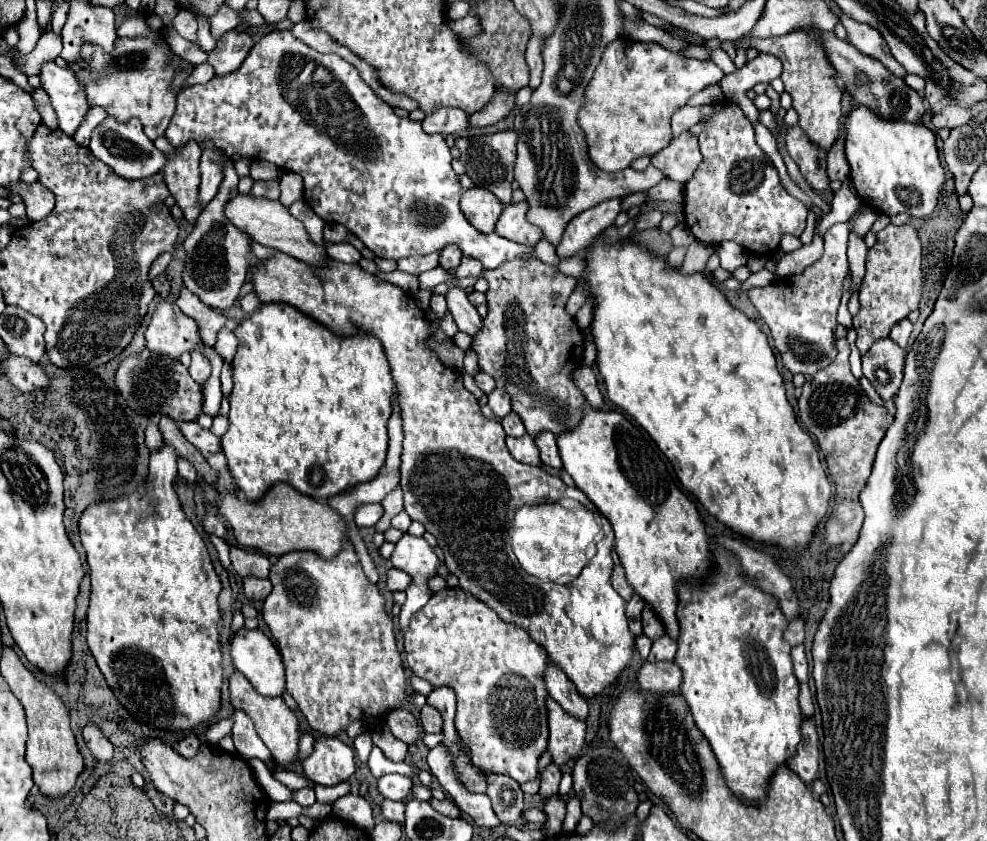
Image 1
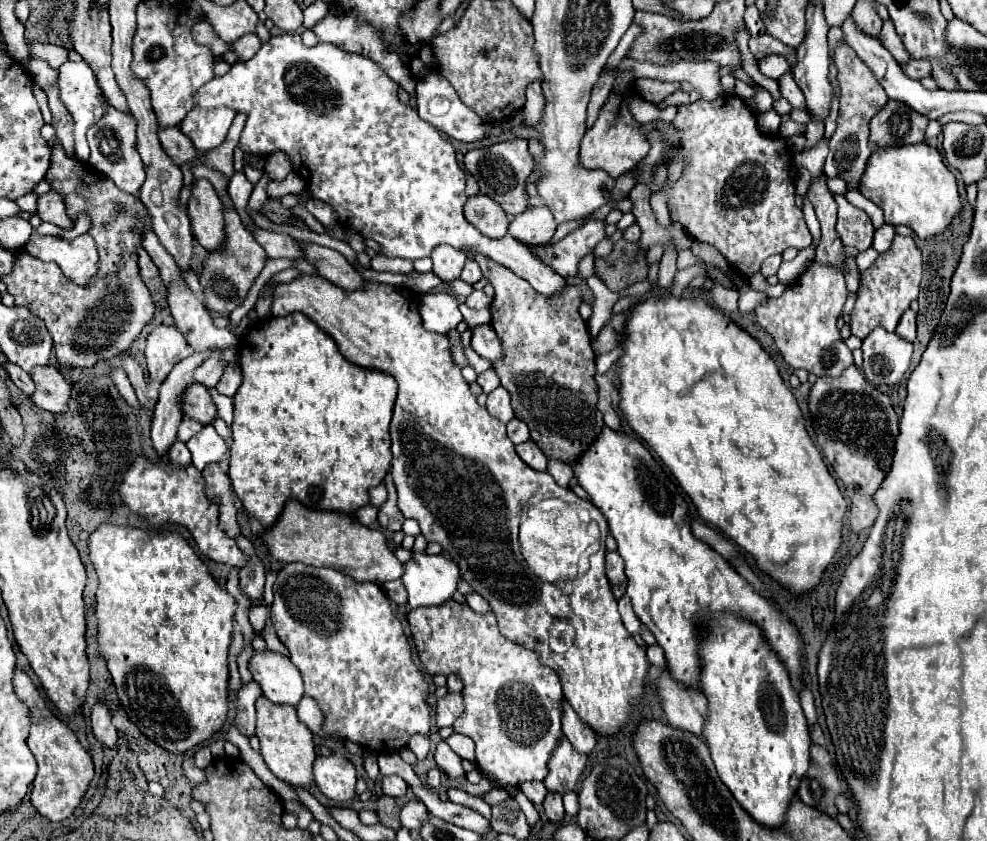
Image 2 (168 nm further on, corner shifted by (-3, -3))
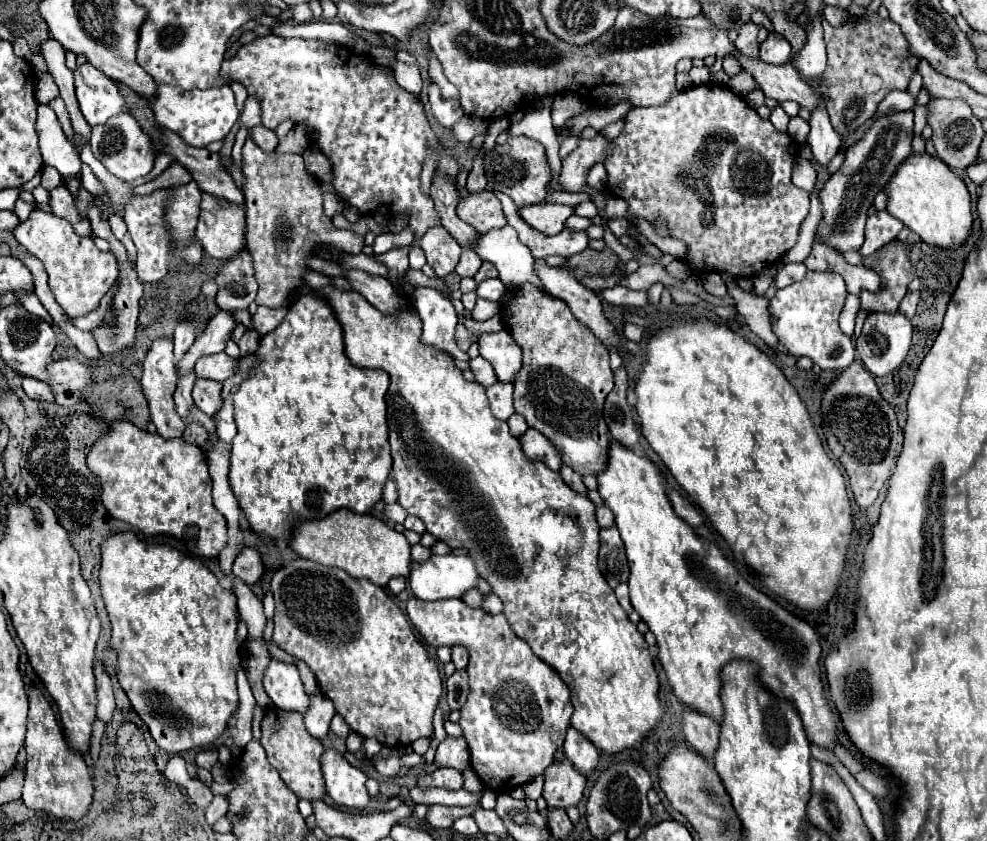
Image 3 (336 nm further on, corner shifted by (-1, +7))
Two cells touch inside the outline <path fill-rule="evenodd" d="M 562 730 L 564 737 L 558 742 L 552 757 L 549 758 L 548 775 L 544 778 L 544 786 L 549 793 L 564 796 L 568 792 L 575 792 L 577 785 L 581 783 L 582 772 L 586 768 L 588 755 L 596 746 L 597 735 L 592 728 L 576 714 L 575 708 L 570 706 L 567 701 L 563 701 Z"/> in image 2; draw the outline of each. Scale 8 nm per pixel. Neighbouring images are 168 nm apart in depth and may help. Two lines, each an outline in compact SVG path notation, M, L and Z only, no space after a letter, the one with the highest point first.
M563 701L562 730L565 739L580 754L590 755L596 746L597 735L592 728L576 714L575 708Z
M565 737L561 738L549 758L549 771L543 782L546 790L562 797L568 792L575 792L582 781L587 760L587 755L576 752Z

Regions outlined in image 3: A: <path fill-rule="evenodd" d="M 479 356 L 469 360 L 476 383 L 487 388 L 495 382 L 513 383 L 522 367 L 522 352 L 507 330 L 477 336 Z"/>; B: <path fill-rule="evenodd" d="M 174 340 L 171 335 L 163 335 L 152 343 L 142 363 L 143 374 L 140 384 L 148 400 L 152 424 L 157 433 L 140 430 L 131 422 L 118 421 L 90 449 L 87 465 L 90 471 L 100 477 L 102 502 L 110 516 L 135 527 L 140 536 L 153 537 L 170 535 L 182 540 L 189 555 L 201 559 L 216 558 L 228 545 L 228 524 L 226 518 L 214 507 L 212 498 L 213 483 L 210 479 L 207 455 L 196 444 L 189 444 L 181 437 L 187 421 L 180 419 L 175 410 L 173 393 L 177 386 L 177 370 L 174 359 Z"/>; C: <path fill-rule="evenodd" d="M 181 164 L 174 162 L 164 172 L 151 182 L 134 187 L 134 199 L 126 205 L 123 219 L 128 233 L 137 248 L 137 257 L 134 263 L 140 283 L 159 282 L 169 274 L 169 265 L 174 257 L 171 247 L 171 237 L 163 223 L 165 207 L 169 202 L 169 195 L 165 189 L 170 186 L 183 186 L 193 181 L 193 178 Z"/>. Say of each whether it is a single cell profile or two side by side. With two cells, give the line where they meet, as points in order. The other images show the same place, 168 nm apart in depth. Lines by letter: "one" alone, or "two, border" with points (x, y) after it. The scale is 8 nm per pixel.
A: two, border (479, 354), (492, 367), (498, 380)
B: two, border (156, 433), (165, 438), (181, 437)
C: two, border (164, 189), (156, 189), (145, 195), (137, 194), (134, 197)

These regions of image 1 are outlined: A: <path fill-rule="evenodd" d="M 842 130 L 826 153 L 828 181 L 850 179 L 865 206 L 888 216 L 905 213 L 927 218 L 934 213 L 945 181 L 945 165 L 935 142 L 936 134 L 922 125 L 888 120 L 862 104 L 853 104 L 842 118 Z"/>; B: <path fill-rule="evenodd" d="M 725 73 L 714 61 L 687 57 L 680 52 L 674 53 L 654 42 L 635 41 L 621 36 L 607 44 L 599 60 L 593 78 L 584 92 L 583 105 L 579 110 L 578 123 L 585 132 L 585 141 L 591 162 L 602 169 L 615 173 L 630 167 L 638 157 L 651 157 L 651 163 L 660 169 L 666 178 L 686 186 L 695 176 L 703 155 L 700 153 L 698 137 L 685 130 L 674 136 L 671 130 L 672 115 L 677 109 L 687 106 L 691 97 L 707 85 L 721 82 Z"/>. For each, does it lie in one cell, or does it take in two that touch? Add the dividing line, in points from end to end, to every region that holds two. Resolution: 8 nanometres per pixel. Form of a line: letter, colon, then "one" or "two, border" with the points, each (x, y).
A: two, border (843, 129), (845, 135), (843, 151), (849, 167), (849, 178)
B: two, border (674, 136), (663, 148), (651, 157)

